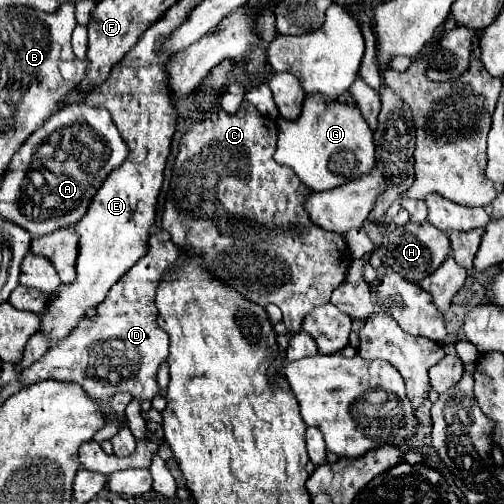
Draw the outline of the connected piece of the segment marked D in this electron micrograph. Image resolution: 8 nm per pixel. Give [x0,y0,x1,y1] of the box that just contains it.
[19,230,179,402]

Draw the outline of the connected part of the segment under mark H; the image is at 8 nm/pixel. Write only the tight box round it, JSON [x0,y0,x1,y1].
[385,222,451,282]

